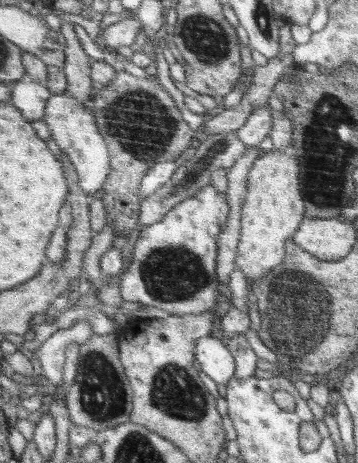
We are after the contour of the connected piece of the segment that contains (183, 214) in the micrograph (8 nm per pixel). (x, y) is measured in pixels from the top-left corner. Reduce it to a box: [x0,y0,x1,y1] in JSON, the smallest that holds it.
[120,184,230,315]

